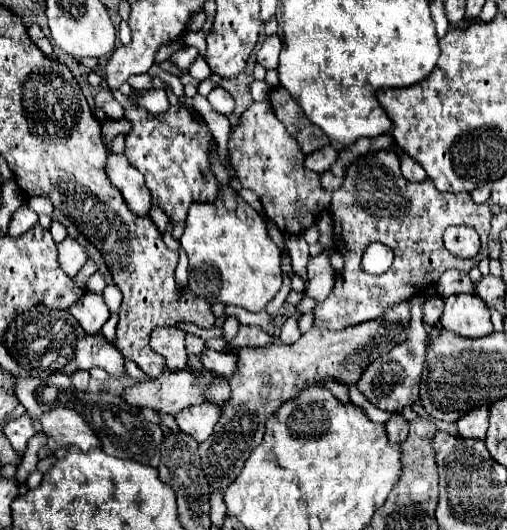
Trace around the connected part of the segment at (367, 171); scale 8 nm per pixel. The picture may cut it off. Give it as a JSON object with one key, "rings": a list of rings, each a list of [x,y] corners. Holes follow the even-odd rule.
{"rings":[[[379,150],[359,156],[347,166],[345,182],[333,192],[331,200],[333,240],[339,254],[345,258],[345,268],[337,272],[335,286],[327,300],[317,302],[315,326],[327,330],[341,330],[349,324],[361,324],[381,318],[385,310],[409,300],[415,294],[425,294],[433,288],[441,274],[449,268],[469,272],[477,266],[477,258],[457,258],[443,244],[443,232],[453,224],[463,224],[479,230],[481,256],[487,256],[487,238],[491,228],[491,208],[487,204],[471,202],[469,192],[439,192],[431,178],[423,182],[407,182],[399,170],[399,158],[395,152]],[[373,242],[387,244],[395,252],[393,266],[381,274],[371,276],[361,270],[361,256]]]}

